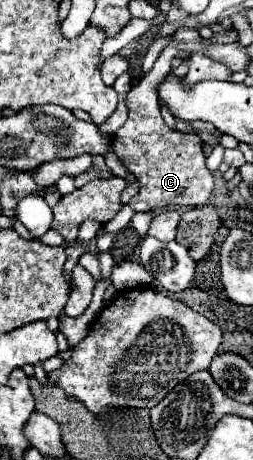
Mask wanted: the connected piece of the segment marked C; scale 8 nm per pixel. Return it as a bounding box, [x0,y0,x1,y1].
[111,47,213,211]

